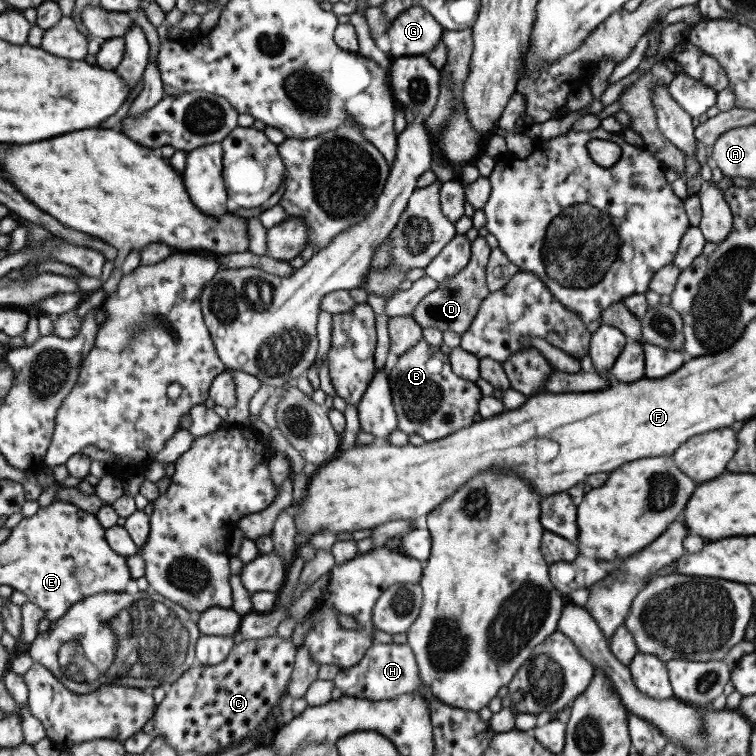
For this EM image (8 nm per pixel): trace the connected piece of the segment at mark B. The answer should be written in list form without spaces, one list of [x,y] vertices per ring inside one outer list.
[[[423,339],[397,356],[397,362],[386,374],[388,386],[390,387],[391,402],[397,418],[397,429],[405,434],[417,434],[425,442],[439,440],[449,436],[451,432],[470,426],[473,416],[478,414],[478,402],[482,397],[479,388],[474,382],[459,378],[452,371],[448,364],[448,356],[442,354],[438,347],[430,346]]]

